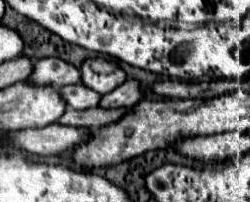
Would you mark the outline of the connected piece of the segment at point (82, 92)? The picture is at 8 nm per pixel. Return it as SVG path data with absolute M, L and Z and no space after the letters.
M67 85L61 87L61 95L67 101L67 105L71 105L73 109L89 109L99 105L101 95L97 91L91 91L89 87L83 85Z

